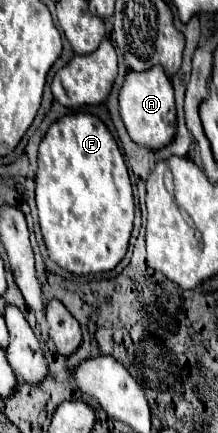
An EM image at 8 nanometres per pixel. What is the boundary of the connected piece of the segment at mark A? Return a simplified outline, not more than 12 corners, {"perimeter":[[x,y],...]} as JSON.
{"perimeter":[[164,69],[128,71],[118,95],[132,141],[152,151],[176,133]]}

